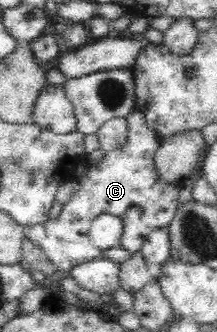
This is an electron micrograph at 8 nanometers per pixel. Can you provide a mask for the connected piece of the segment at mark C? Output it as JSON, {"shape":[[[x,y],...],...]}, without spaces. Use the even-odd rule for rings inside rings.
{"shape":[[[134,109],[127,115],[127,140],[118,149],[106,152],[98,163],[87,165],[76,178],[78,189],[70,193],[62,210],[56,217],[23,225],[23,234],[44,250],[57,272],[69,272],[76,265],[98,258],[110,258],[122,263],[131,253],[140,250],[146,236],[155,227],[168,226],[177,211],[177,197],[180,189],[200,177],[200,166],[190,175],[166,180],[156,168],[155,155],[163,144],[158,129],[149,125],[147,115]],[[110,212],[124,223],[124,243],[108,251],[93,246],[88,235],[88,226],[99,213]]]}

